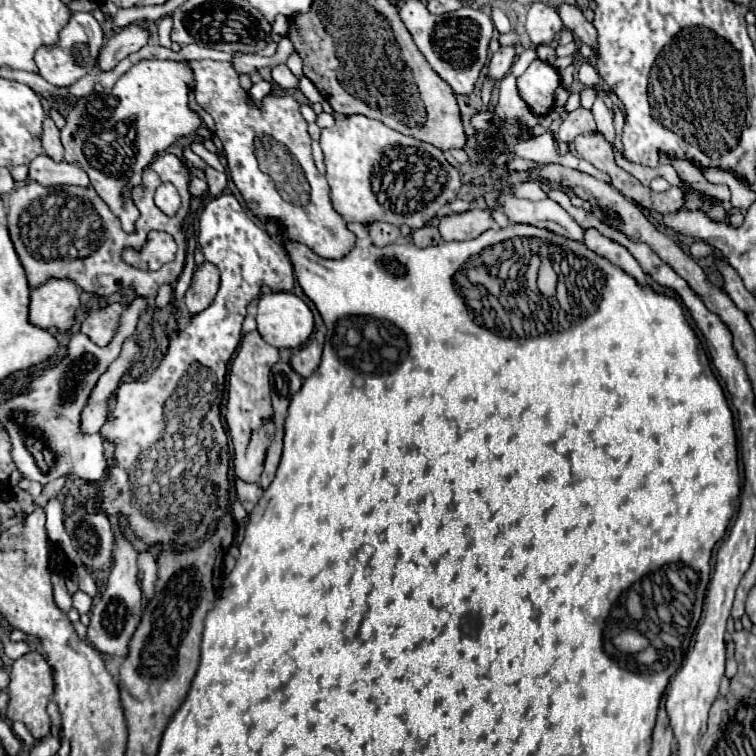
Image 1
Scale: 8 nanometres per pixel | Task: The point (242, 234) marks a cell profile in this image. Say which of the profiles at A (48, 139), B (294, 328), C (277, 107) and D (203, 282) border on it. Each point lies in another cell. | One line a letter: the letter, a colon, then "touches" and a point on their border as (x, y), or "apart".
A: apart
B: touches (278, 291)
C: touches (255, 219)
D: touches (217, 291)

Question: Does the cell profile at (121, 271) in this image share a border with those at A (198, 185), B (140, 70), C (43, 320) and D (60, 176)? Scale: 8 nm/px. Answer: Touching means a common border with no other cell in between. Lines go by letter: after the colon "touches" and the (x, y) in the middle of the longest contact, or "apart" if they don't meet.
A: touches (188, 185)
B: touches (115, 214)
C: touches (59, 278)
D: touches (58, 184)

